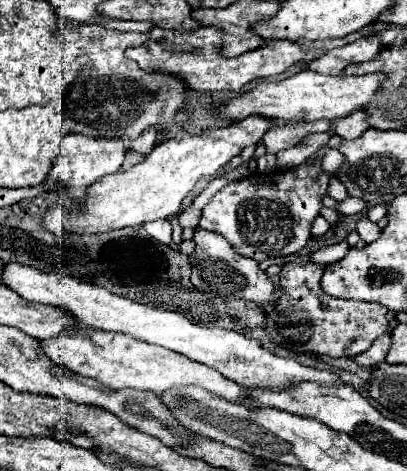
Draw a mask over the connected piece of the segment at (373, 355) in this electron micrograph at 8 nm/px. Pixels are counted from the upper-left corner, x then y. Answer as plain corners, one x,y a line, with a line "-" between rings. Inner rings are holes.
383,334
383,336
379,336
379,338
373,342
373,346
371,346
367,352
355,356
355,362
357,362
359,366
371,368
373,364
379,364
379,362
385,360
385,356
387,356
387,352
389,352
389,346
391,346
391,336
389,336
389,334

